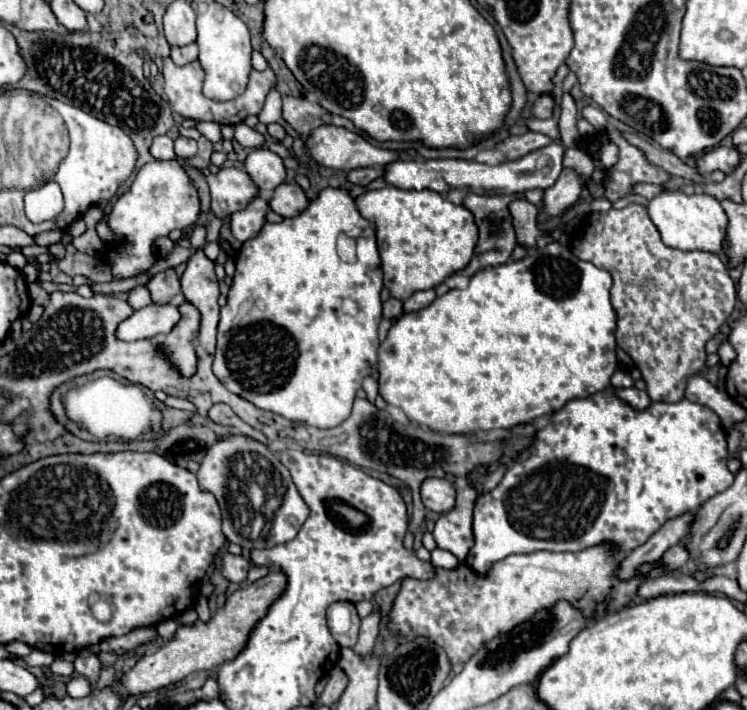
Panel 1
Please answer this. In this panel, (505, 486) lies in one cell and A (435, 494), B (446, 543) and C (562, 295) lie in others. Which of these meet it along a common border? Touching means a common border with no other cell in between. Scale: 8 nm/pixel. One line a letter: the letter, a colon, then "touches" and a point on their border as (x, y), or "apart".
A: apart
B: touches (472, 528)
C: touches (581, 397)

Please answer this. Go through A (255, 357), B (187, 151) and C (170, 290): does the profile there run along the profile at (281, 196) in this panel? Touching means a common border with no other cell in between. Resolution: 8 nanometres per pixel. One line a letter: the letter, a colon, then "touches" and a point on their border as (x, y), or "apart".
A: touches (298, 213)
B: apart
C: apart

